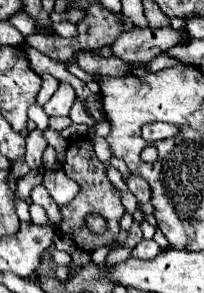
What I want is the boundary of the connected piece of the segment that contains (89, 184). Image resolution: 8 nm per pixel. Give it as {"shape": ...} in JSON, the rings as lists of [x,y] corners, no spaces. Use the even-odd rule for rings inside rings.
{"shape":[[[82,136],[82,138],[74,138],[68,142],[68,150],[66,150],[66,162],[64,162],[64,172],[70,180],[74,180],[78,186],[80,186],[80,192],[78,196],[66,204],[66,206],[60,206],[60,214],[62,214],[62,222],[58,224],[58,230],[66,236],[70,236],[76,246],[84,252],[94,252],[102,246],[110,246],[116,238],[118,238],[118,230],[120,230],[120,218],[124,214],[124,206],[120,202],[120,192],[110,184],[108,176],[106,176],[106,170],[102,166],[102,162],[96,158],[94,154],[94,148],[90,144],[90,138],[88,136]],[[90,212],[98,212],[102,214],[106,220],[108,220],[108,234],[104,236],[92,236],[92,232],[88,232],[88,228],[84,226],[84,218],[90,214]]]}

